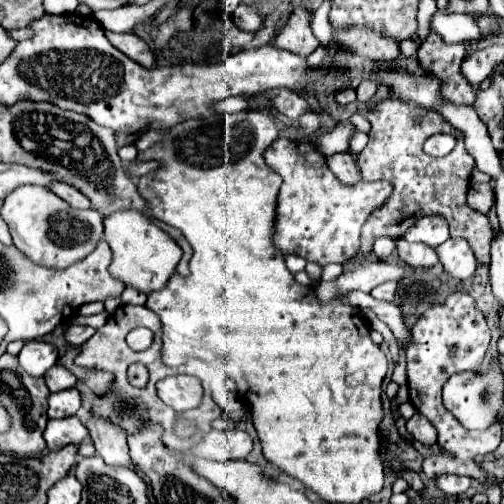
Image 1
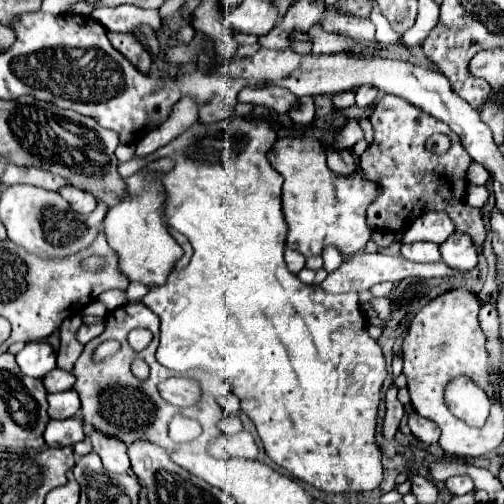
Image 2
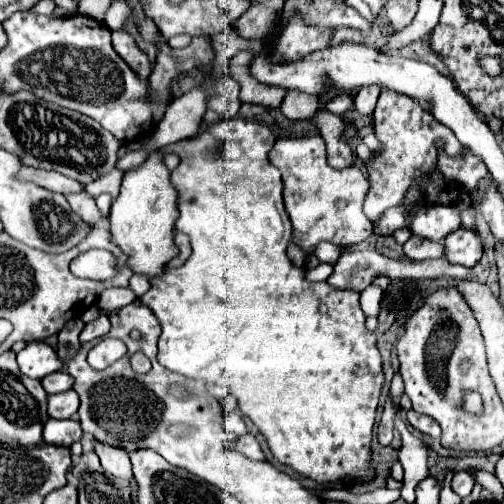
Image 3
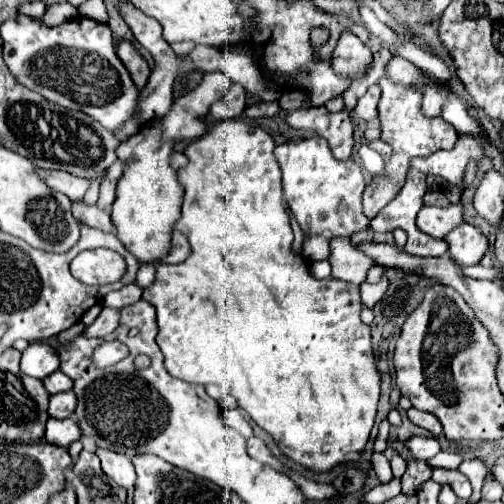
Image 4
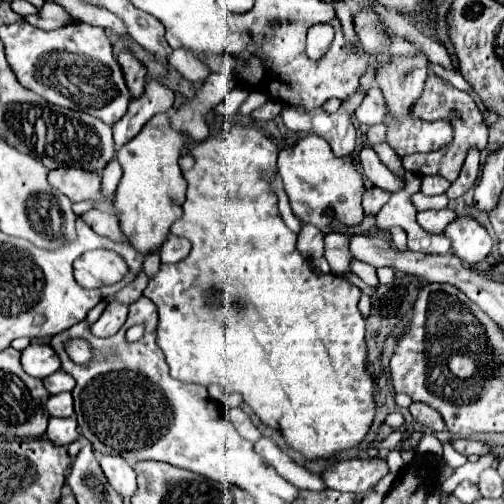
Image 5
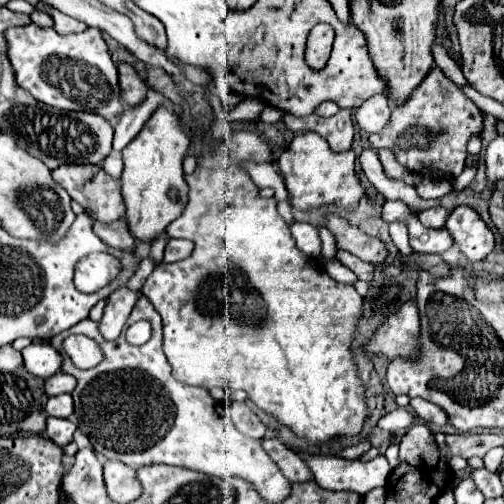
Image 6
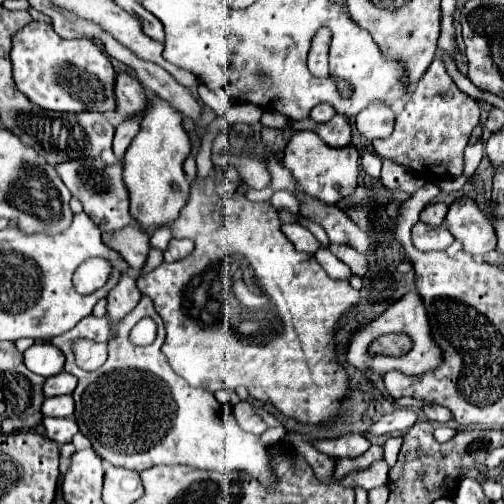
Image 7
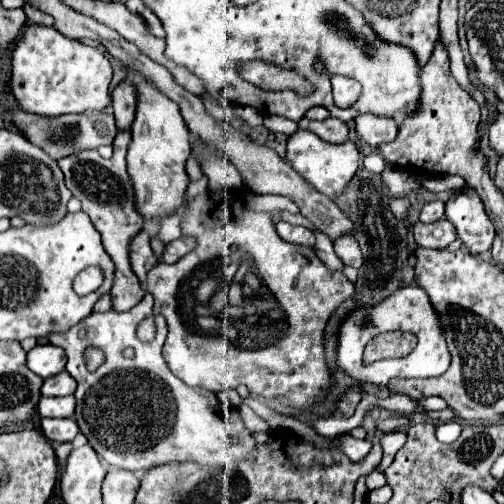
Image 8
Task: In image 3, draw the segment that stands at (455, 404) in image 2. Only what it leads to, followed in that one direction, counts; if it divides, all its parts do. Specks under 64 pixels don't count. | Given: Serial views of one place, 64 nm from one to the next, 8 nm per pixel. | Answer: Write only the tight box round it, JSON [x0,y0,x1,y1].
[462,392,482,414]

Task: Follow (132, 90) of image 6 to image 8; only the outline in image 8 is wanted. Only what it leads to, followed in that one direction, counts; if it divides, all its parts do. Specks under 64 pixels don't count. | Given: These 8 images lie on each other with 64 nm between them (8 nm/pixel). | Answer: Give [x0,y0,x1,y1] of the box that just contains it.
[112,80,136,130]

